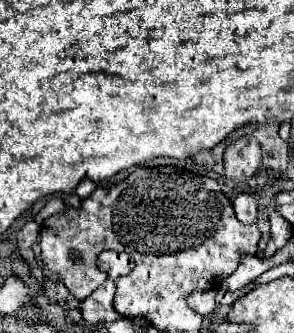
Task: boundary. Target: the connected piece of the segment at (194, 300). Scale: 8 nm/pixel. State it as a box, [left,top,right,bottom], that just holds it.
[187,289,217,315]

